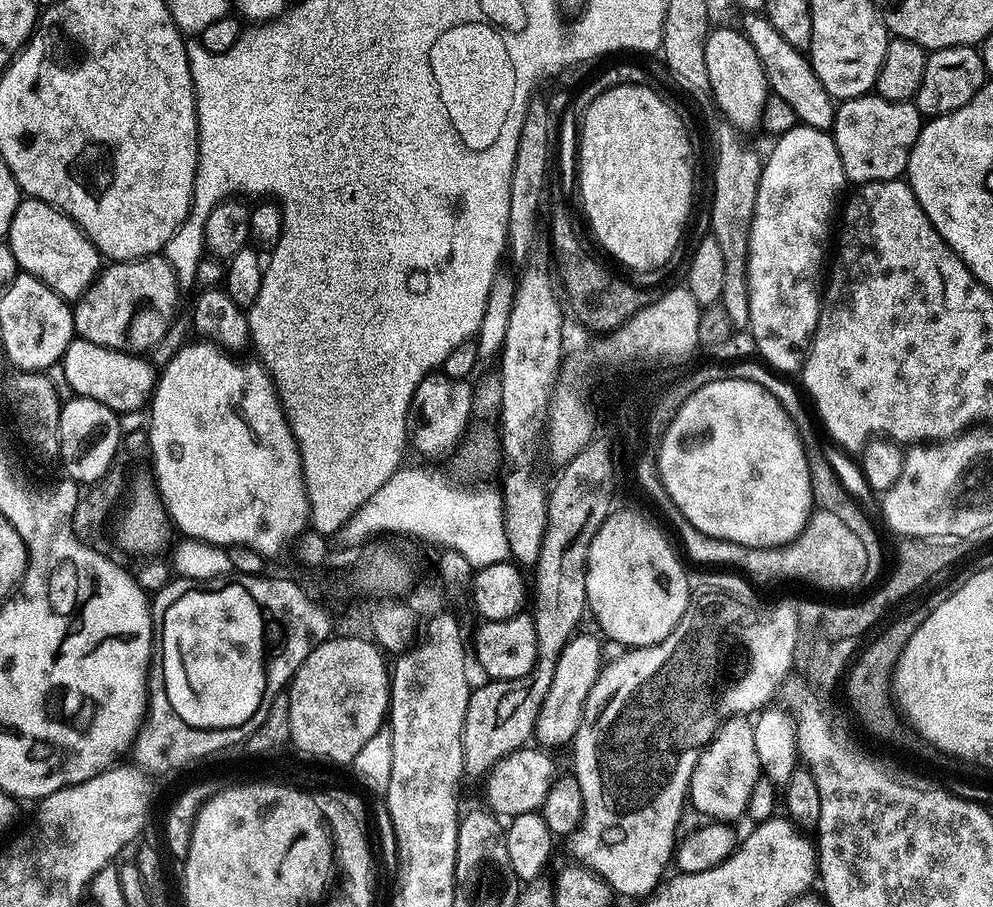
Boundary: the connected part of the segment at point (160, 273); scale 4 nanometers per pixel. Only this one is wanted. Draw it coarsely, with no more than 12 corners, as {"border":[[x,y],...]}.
{"border":[[163,255],[109,263],[75,335],[148,354],[182,289]]}

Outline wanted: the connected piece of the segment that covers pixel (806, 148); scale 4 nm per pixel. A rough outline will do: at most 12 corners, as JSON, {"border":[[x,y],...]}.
{"border":[[823,128],[775,137],[750,230],[748,328],[799,373],[846,187]]}

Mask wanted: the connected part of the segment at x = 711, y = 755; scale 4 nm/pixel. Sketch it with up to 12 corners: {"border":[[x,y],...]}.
{"border":[[751,719],[727,720],[701,752],[690,804],[743,817],[760,777]]}

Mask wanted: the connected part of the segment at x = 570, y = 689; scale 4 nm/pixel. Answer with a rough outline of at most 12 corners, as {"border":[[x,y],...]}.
{"border":[[581,631],[556,663],[536,719],[541,745],[567,745],[600,677],[599,635]]}

